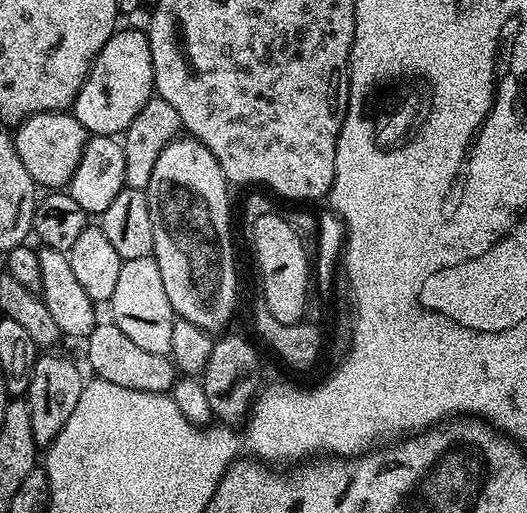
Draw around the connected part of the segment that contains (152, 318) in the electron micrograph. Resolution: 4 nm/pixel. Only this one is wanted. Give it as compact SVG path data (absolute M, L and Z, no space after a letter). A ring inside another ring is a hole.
M143 256L123 261L118 270L118 282L110 301L111 319L138 346L154 354L170 353L170 337L174 331L174 313L170 298L166 298L166 286L162 286L162 270L158 270L155 256Z

